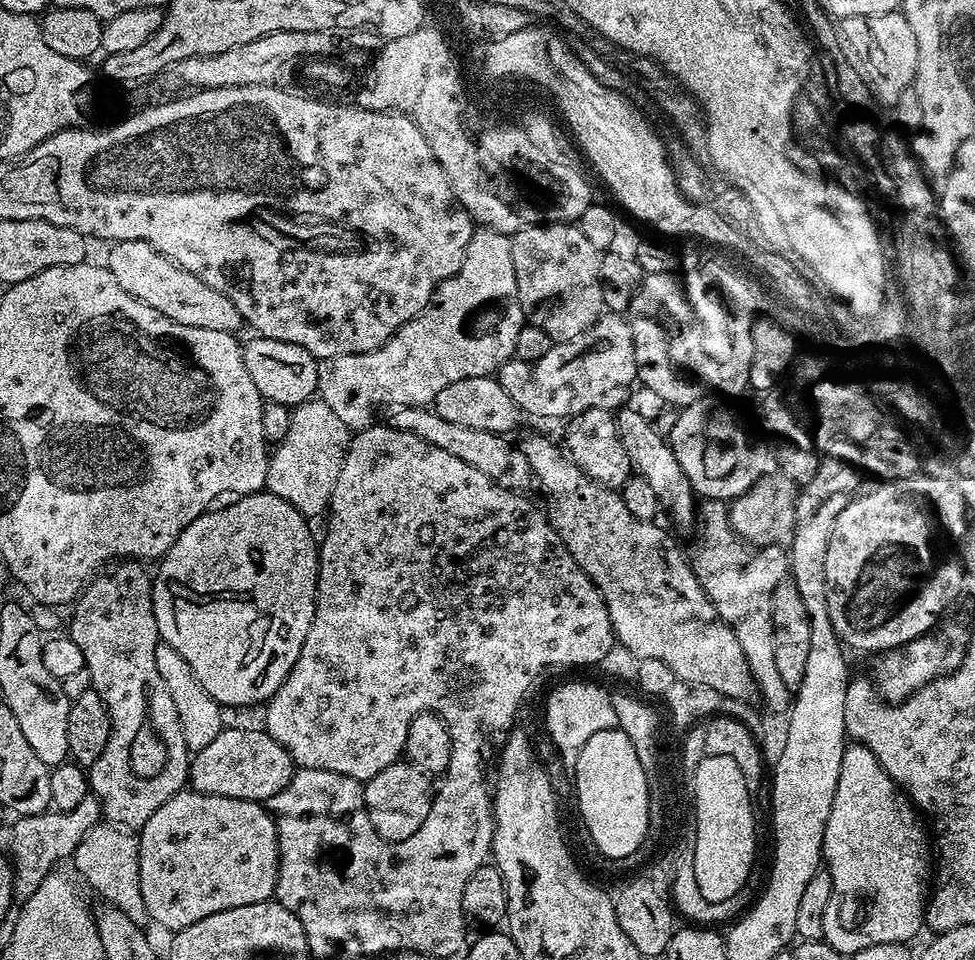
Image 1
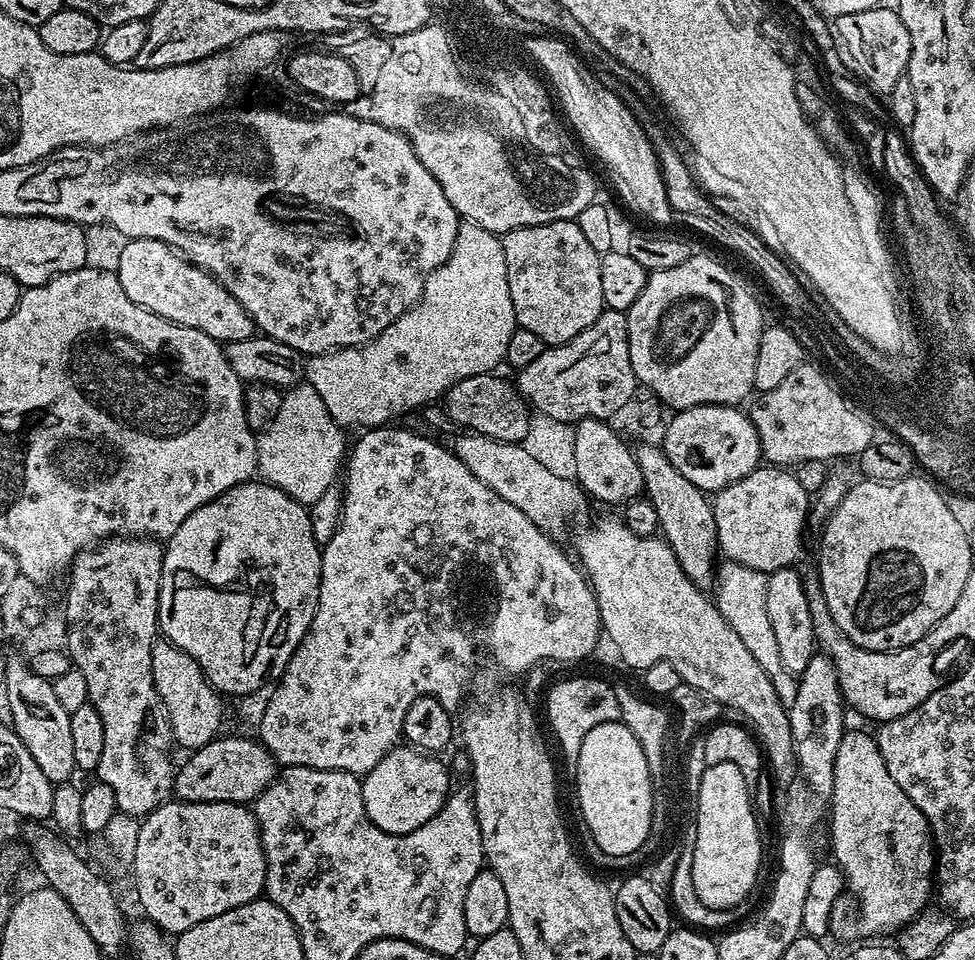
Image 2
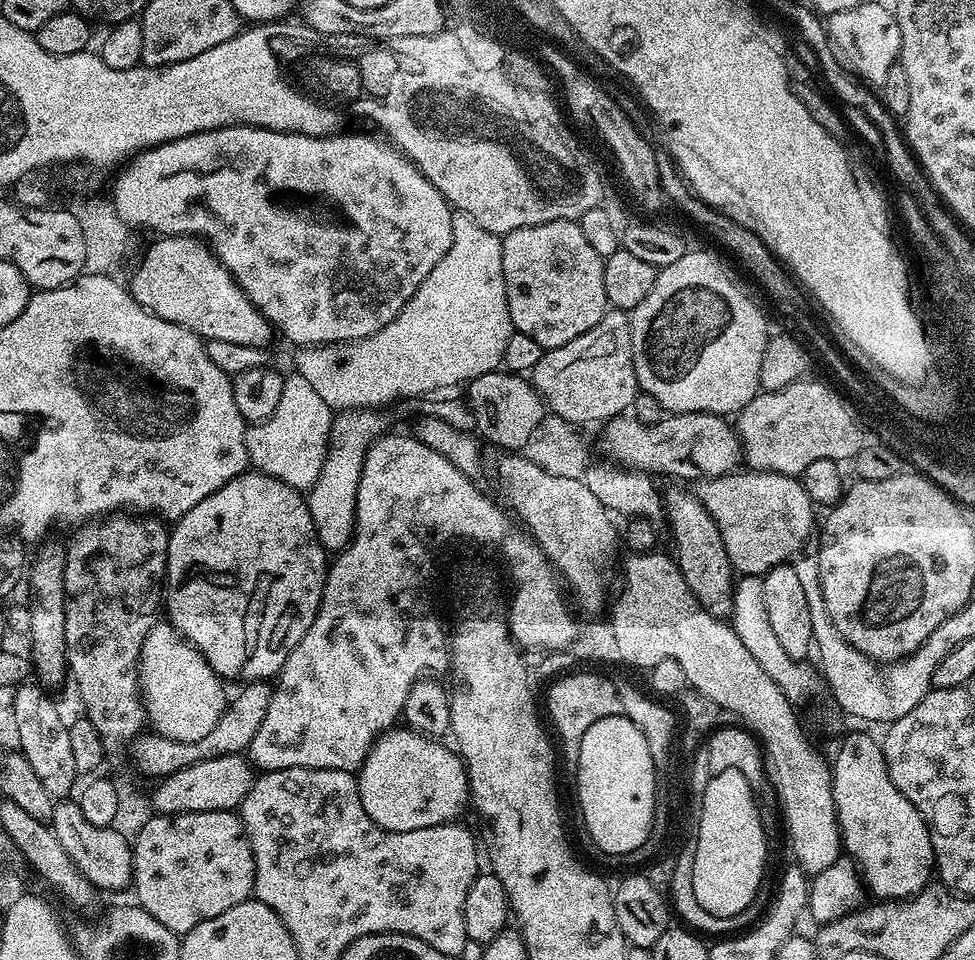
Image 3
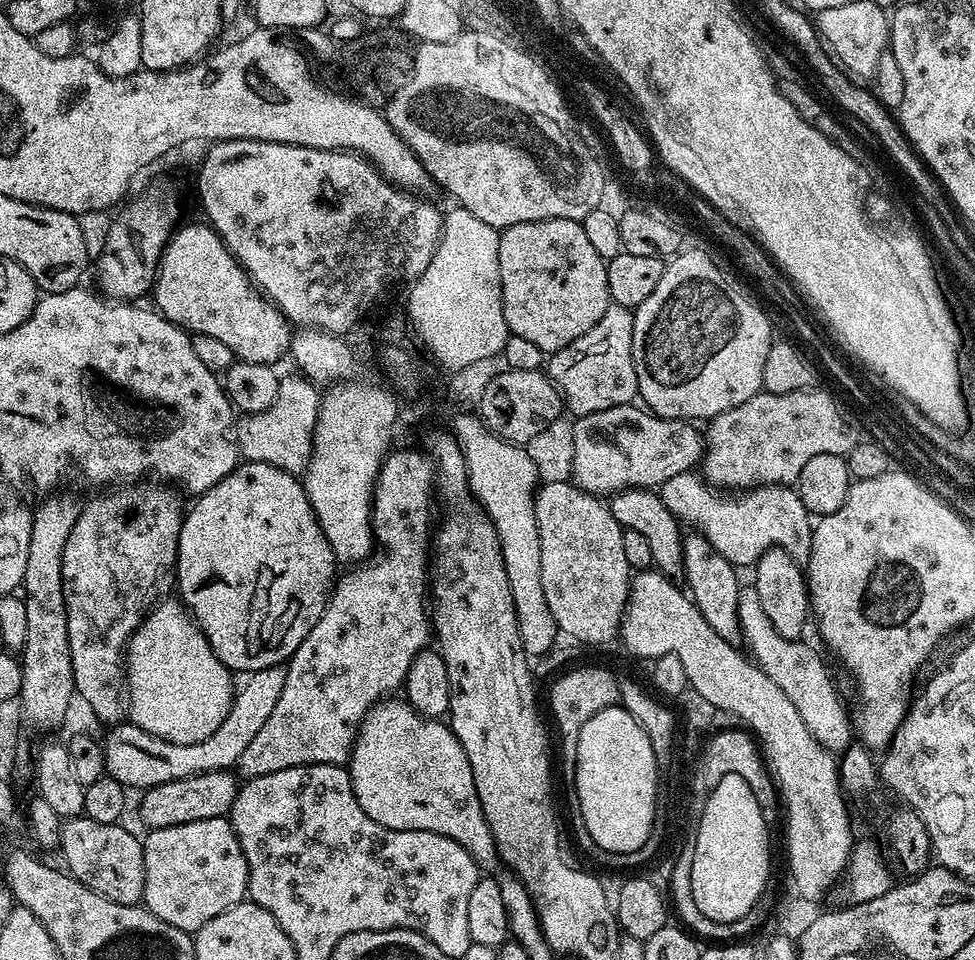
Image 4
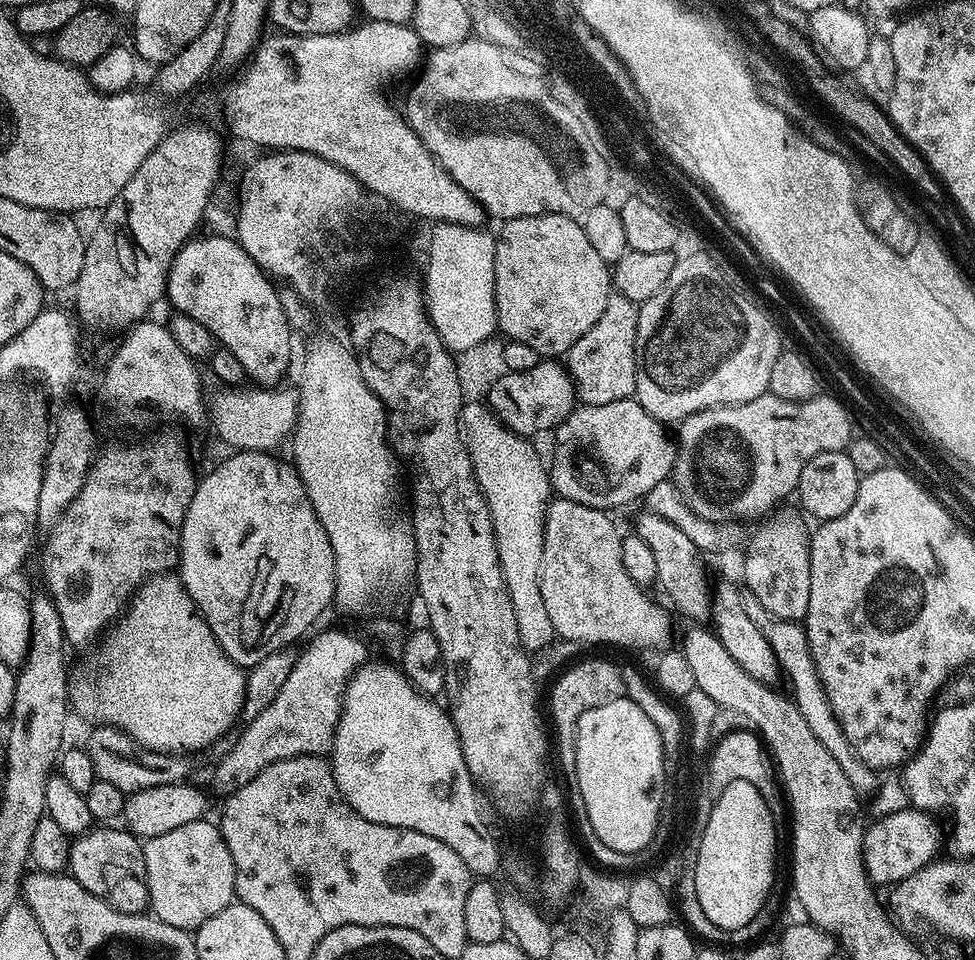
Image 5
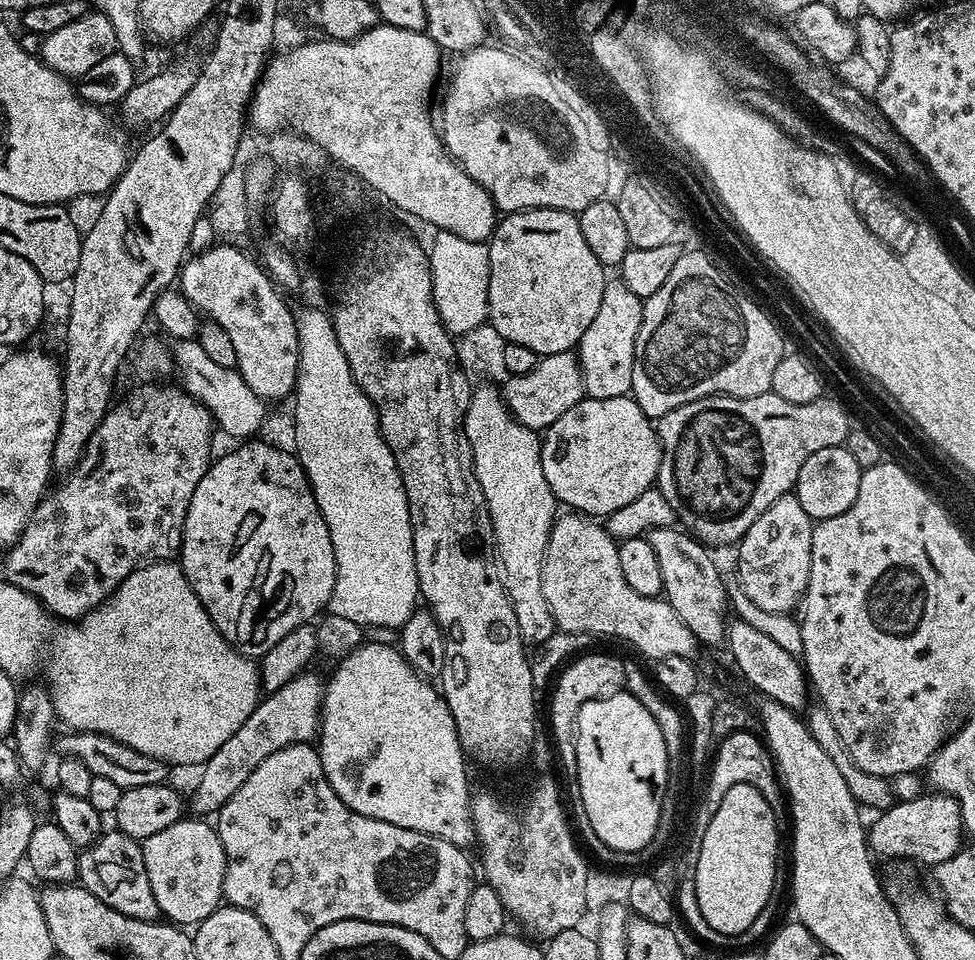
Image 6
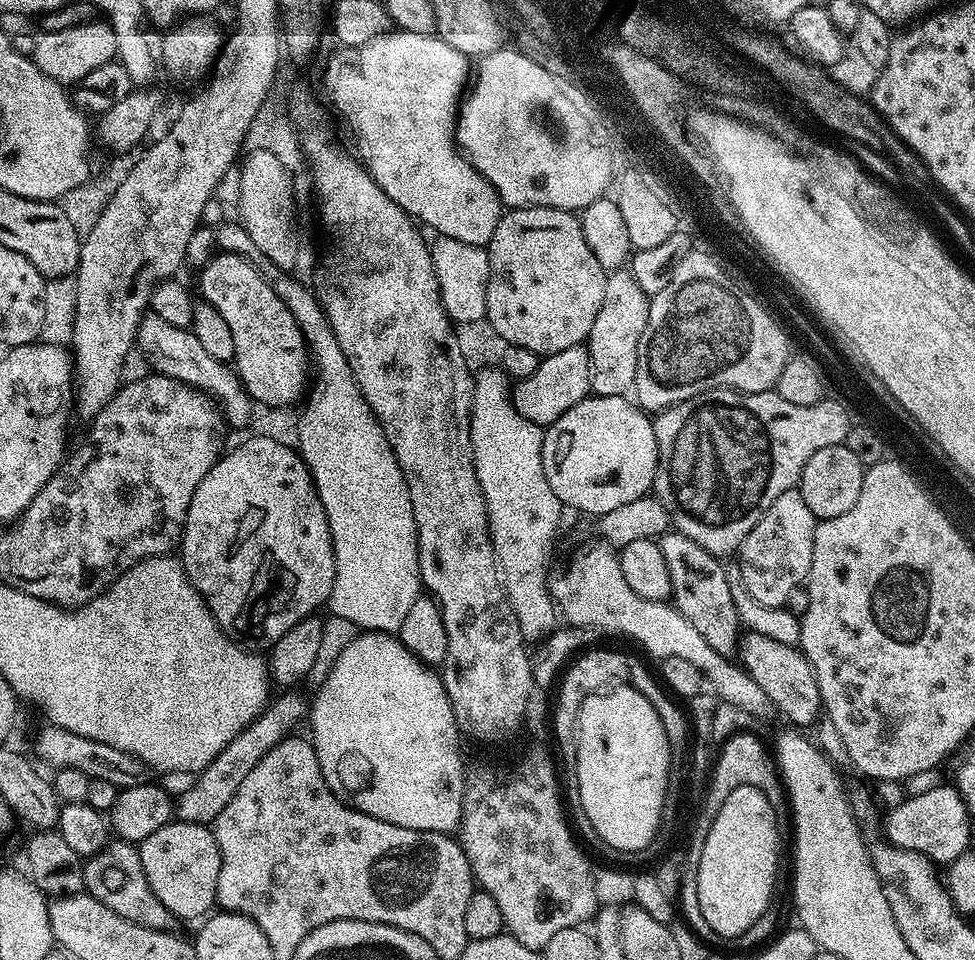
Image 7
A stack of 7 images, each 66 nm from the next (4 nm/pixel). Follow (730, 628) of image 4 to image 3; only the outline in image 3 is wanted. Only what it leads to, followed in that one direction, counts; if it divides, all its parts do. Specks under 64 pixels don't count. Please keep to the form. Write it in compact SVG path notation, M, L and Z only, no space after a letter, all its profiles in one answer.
M676 486L680 488L664 488L662 495L664 498L664 510L666 513L666 521L668 520L668 528L672 531L672 544L676 547L674 551L674 559L682 578L686 582L686 586L690 586L690 590L694 594L694 598L698 598L698 602L712 616L728 618L732 615L732 595L736 589L736 580L734 579L734 569L730 558L726 554L726 546L722 542L722 534L718 530L718 526L714 522L714 518L710 518L710 514L706 510L706 506L702 506L702 502L696 497L695 491L686 489L684 486Z

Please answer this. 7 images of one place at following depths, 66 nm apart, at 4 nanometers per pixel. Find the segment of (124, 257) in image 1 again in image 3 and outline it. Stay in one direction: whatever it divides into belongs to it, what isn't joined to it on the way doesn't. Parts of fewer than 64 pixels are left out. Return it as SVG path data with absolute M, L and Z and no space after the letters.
M161 235L144 252L140 265L132 272L130 291L137 302L158 318L166 322L180 324L189 328L196 336L205 341L221 340L222 342L238 342L238 346L265 347L268 339L274 336L274 329L268 319L250 302L250 298L240 289L223 262L203 239L194 236Z

